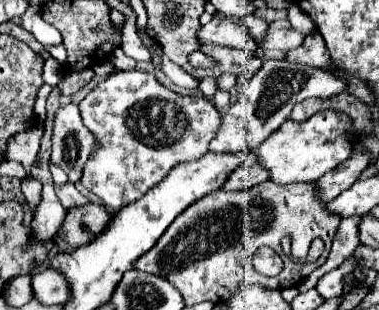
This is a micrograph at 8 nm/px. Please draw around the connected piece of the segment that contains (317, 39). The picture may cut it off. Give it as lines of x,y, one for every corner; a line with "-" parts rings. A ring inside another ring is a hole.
317,29
306,35
301,47
291,51
287,55
287,59
301,61
301,63
307,63
307,65
313,65
313,67
321,67
321,69
335,67
331,63
331,59
329,59
325,41

